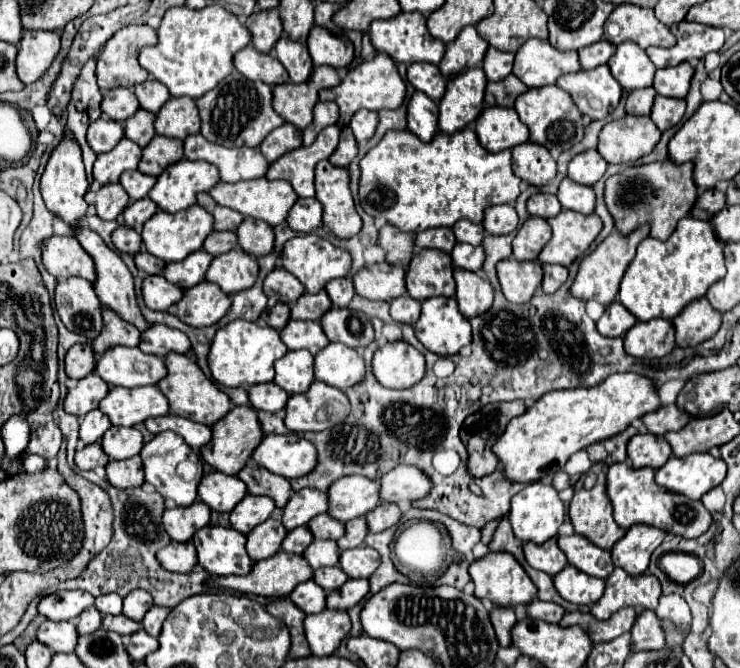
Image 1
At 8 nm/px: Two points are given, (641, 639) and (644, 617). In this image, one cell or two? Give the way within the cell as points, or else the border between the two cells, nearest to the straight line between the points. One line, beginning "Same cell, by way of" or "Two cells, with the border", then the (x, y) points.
Same cell, by way of (642, 628)

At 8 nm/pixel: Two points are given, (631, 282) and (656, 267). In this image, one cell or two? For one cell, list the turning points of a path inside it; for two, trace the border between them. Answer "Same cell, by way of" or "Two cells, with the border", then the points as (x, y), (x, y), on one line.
Same cell, by way of (642, 273)

